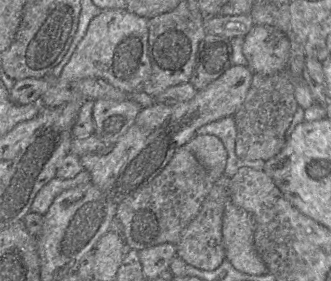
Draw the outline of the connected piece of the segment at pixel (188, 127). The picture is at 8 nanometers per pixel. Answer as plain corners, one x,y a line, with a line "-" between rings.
233,65
207,87
197,91
191,100
175,105
155,103
142,108
132,126
110,152
80,157
83,169
90,174
90,182
117,205
140,191
166,167
175,151
186,145
201,126
237,112
251,86
253,75
248,66

